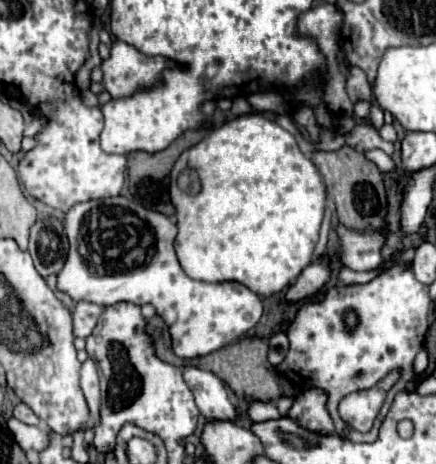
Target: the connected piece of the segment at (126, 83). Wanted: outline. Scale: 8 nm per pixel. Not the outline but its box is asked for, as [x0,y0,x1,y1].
[100,40,172,98]

